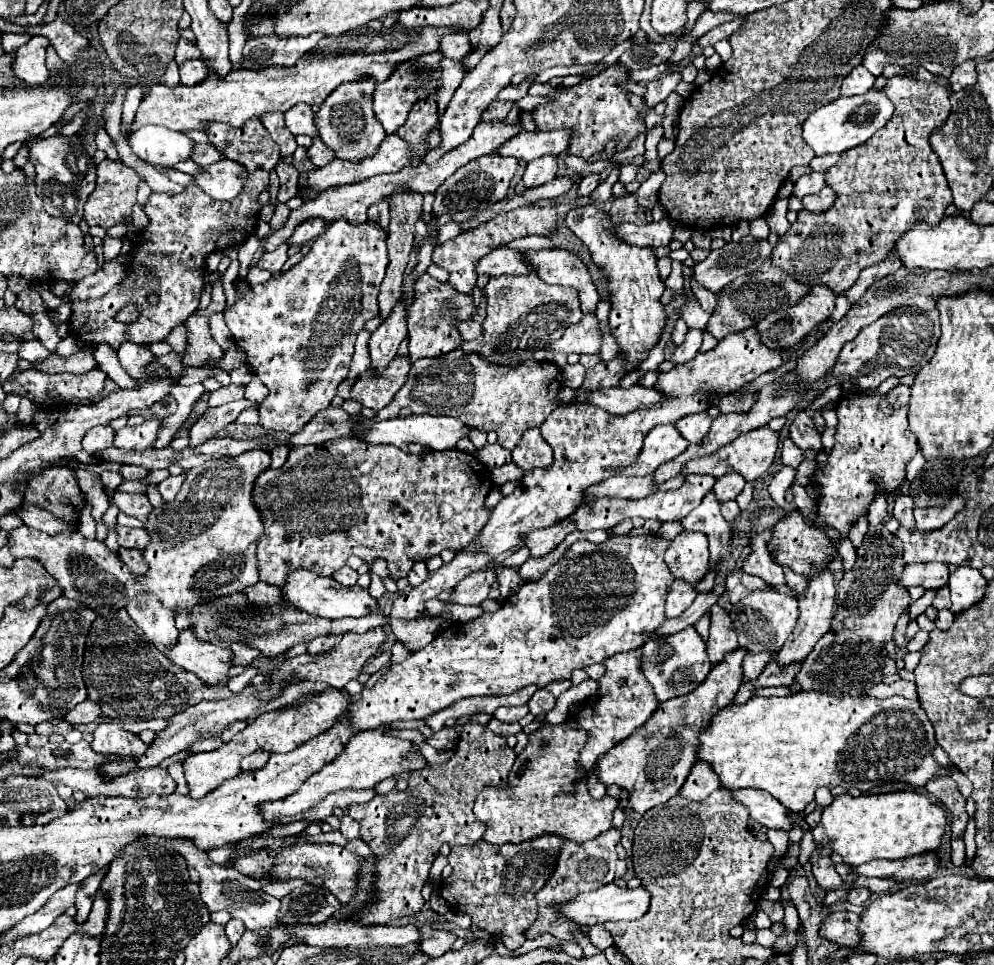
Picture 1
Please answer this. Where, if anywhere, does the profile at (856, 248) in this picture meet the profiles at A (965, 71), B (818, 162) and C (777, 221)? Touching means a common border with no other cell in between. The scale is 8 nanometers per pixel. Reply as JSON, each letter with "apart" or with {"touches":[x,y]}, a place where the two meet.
{"A":{"touches":[949,83]},"B":{"touches":[834,164]},"C":{"touches":[787,231]}}

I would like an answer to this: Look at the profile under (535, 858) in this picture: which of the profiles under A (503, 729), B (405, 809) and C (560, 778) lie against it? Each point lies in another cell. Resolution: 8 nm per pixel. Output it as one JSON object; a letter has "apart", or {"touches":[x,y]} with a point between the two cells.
{"A":"apart","B":{"touches":[467,844]},"C":{"touches":[524,840]}}

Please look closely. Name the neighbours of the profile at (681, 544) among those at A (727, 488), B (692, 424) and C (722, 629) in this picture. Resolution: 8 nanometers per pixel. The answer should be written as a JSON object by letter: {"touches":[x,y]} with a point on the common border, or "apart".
{"A":"apart","B":"apart","C":"apart"}

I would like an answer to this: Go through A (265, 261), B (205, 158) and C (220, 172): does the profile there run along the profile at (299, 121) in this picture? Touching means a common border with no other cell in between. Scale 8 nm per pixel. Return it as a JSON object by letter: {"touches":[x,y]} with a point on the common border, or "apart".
{"A":"apart","B":"apart","C":"apart"}

